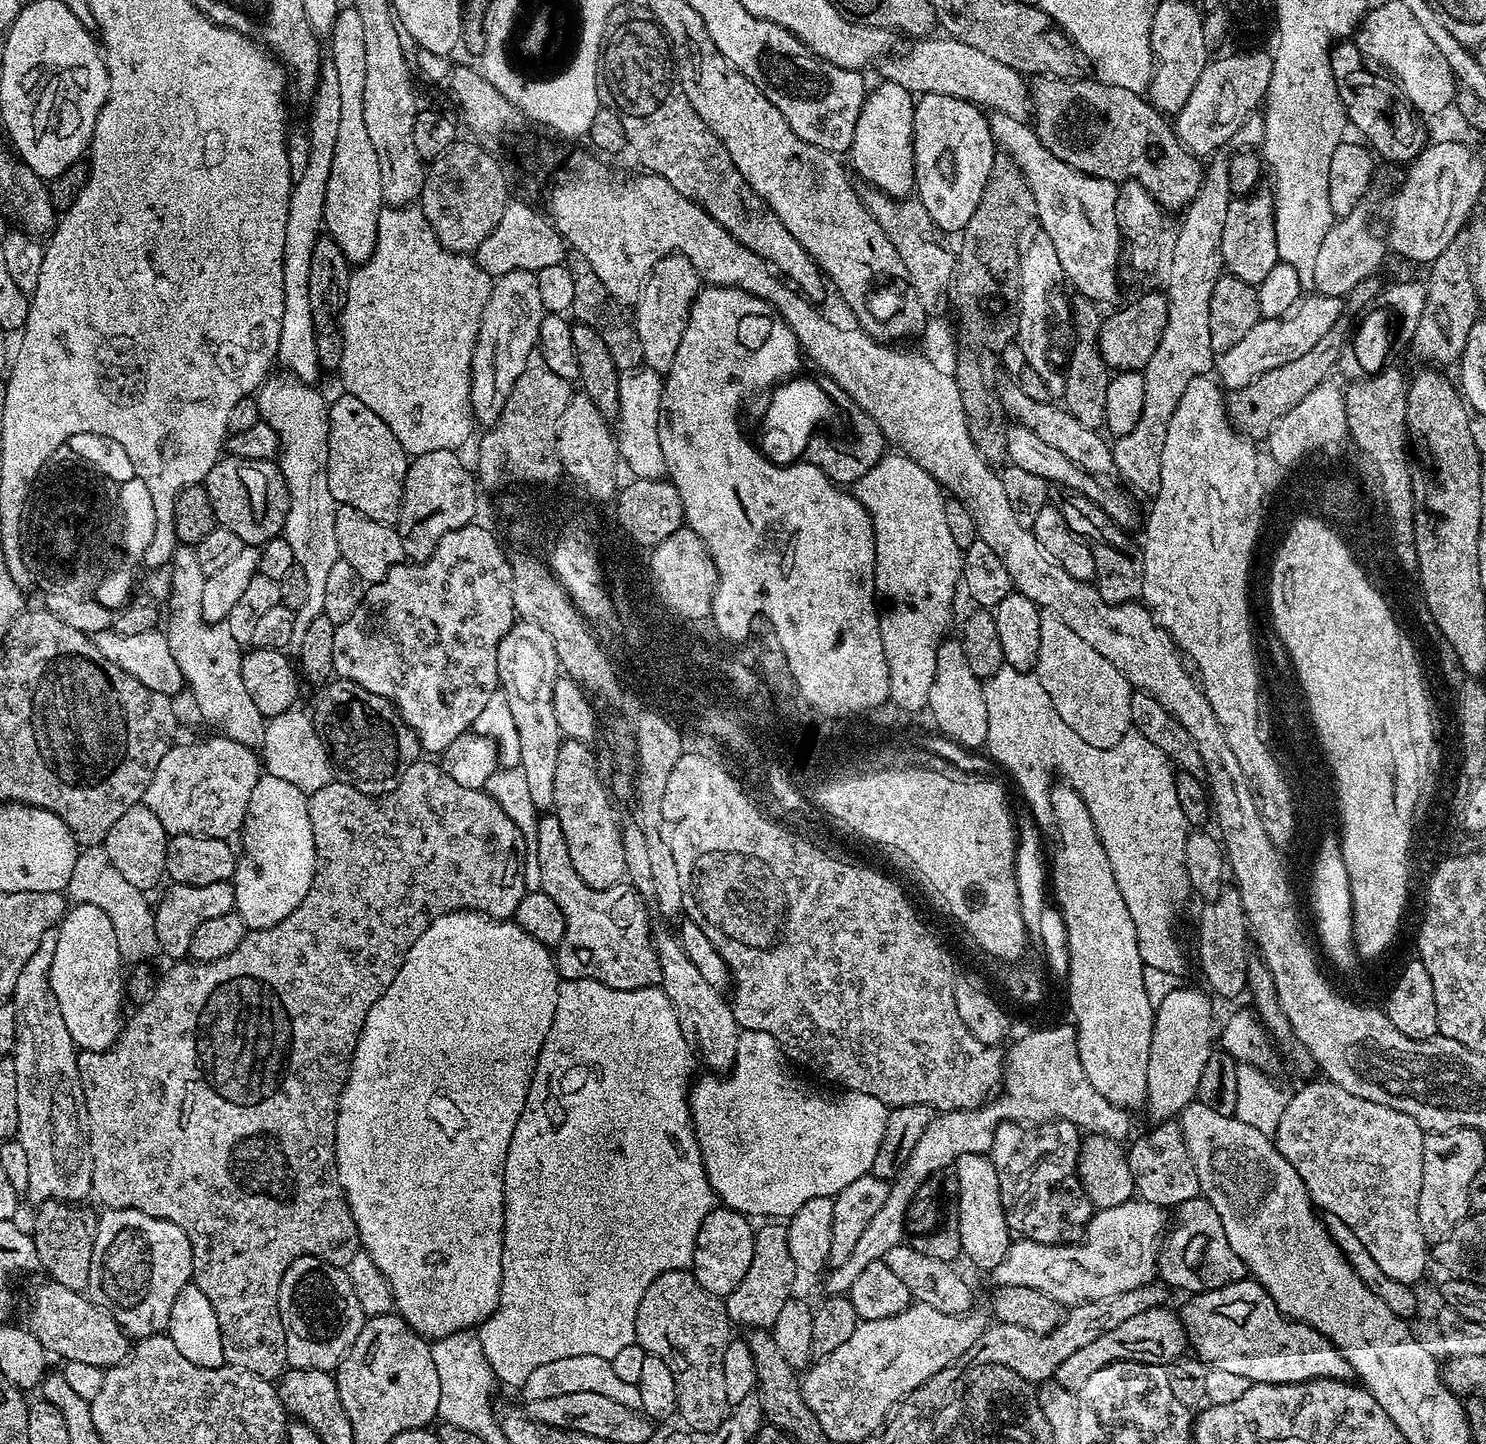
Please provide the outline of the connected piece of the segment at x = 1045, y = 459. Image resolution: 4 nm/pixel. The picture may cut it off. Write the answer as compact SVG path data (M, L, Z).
M1013 423L1008 430L1008 460L1014 466L1022 466L1022 470L1030 470L1030 474L1038 474L1038 478L1042 478L1043 480L1047 480L1049 485L1056 486L1056 484L1065 484L1063 487L1065 489L1071 490L1081 496L1085 496L1086 498L1090 498L1094 503L1099 506L1102 510L1106 510L1106 514L1108 517L1112 519L1114 523L1116 523L1119 528L1123 528L1125 530L1132 530L1132 527L1136 524L1136 504L1131 500L1130 497L1127 496L1126 493L1123 492L1120 488L1115 488L1114 485L1108 484L1112 482L1105 482L1101 477L1093 476L1091 472L1084 472L1083 469L1079 467L1079 465L1075 464L1070 460L1070 458L1066 458L1066 454L1062 454L1062 450L1054 450L1054 446L1049 446L1046 442L1042 442L1042 438L1038 438L1038 434L1034 434L1034 430L1030 430L1026 426L1018 423Z

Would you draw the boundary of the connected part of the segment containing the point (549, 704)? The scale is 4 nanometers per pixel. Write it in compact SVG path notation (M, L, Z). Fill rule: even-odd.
M517 619L498 646L499 687L509 696L515 714L514 726L520 720L532 726L546 726L548 718L554 720L554 686L561 672L560 659L550 634L534 620Z

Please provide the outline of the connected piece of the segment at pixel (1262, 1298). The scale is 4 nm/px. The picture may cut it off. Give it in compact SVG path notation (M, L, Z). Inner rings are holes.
M1251 1278L1243 1280L1233 1280L1232 1283L1215 1288L1209 1292L1197 1292L1191 1297L1192 1300L1185 1306L1182 1311L1182 1319L1184 1321L1184 1328L1188 1331L1189 1345L1194 1349L1195 1355L1203 1360L1205 1364L1217 1368L1218 1370L1230 1370L1234 1374L1242 1374L1242 1378L1246 1378L1253 1384L1296 1384L1302 1380L1347 1380L1353 1379L1354 1373L1350 1362L1346 1362L1346 1358L1342 1353L1335 1348L1330 1341L1327 1340L1318 1330L1314 1330L1309 1324L1305 1324L1299 1320L1293 1320L1284 1315L1278 1310L1276 1303L1270 1298L1270 1294L1263 1286L1257 1284Z

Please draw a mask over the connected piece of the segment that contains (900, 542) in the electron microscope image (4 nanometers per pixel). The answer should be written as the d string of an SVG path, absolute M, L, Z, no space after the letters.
M886 454L854 485L854 495L872 515L876 535L876 590L882 601L880 633L886 662L890 670L890 700L911 714L927 709L930 686L938 662L938 646L952 624L952 607L956 604L956 588L962 584L962 549L946 526L945 493L936 479L918 462L903 454Z

